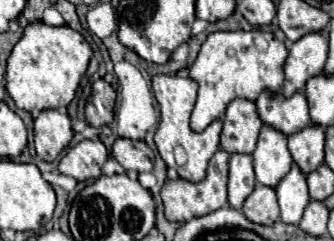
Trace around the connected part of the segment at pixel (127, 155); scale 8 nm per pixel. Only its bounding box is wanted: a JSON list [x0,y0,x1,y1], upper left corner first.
[112,139,154,173]

